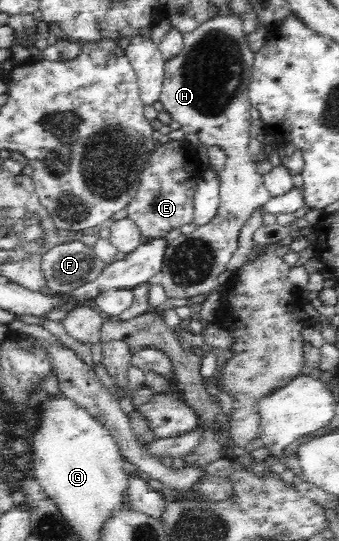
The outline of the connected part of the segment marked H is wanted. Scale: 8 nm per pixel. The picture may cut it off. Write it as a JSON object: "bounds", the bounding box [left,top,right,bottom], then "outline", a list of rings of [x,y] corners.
{"bounds":[157,16,271,298],"outline":[[[218,16],[208,23],[200,25],[198,29],[184,34],[182,50],[166,60],[161,96],[159,101],[164,111],[172,116],[173,124],[179,126],[186,134],[194,133],[200,138],[202,145],[219,145],[227,153],[225,168],[221,171],[221,186],[219,189],[219,208],[216,215],[206,225],[197,226],[195,231],[180,234],[176,239],[166,243],[162,270],[157,281],[165,289],[167,297],[190,298],[195,295],[210,295],[220,293],[224,295],[226,285],[218,283],[218,275],[226,271],[234,251],[238,249],[238,235],[242,227],[248,223],[250,215],[262,207],[271,197],[263,184],[263,175],[256,172],[256,166],[250,162],[253,150],[251,136],[251,103],[248,89],[253,74],[253,60],[255,53],[249,49],[247,42],[248,26],[239,17]]]}

